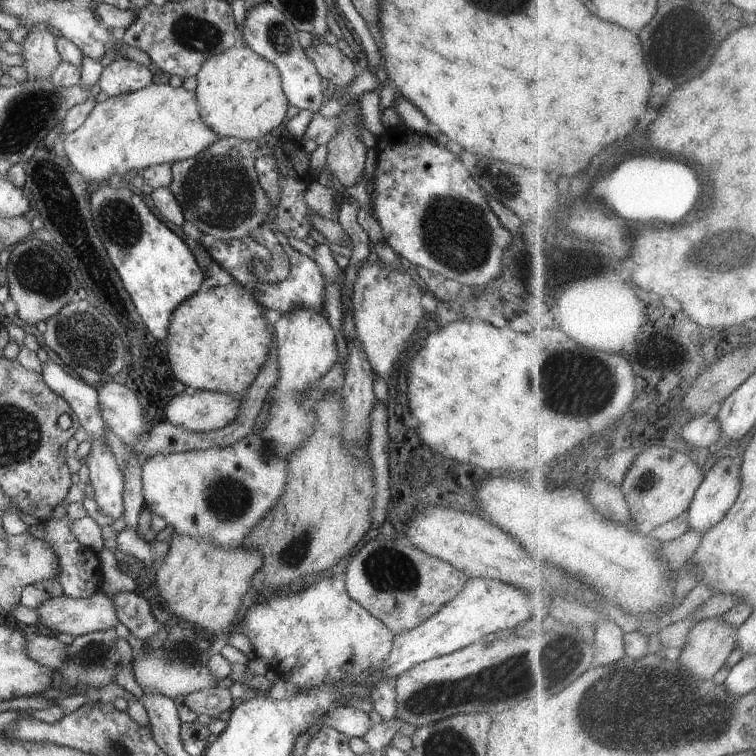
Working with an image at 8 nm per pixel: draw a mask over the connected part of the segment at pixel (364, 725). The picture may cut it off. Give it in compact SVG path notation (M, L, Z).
M338 706L324 714L322 725L334 728L340 734L349 738L362 737L366 732L375 726L368 714L353 707Z

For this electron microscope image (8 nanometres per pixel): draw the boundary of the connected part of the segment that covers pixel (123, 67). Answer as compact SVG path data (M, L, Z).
M116 58L103 68L97 81L101 91L109 97L133 93L152 83L155 72L151 67L141 66L128 58Z

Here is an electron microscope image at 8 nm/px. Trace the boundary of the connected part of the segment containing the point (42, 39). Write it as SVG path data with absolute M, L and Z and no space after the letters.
M32 27L21 42L24 58L23 67L30 79L45 79L61 64L60 52L56 48L56 37L53 30L43 27Z

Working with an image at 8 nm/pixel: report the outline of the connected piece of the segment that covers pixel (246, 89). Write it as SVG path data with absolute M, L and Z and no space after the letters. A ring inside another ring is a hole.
M236 42L230 50L208 58L197 72L194 90L203 121L221 137L257 139L286 120L290 105L282 88L278 68L260 58L247 45Z

